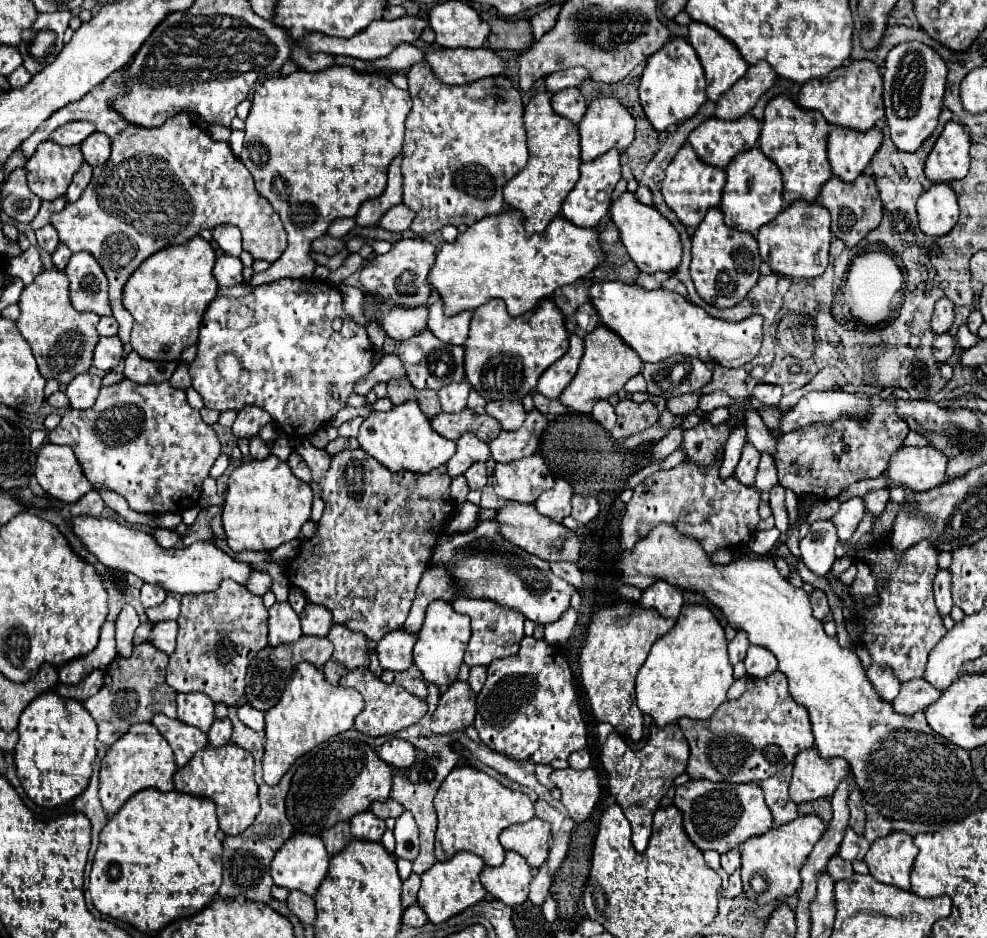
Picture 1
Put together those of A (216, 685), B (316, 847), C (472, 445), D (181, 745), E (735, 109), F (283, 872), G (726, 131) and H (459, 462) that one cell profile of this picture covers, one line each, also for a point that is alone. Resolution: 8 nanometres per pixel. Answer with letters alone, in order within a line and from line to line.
A
B F
C H
D
E
G

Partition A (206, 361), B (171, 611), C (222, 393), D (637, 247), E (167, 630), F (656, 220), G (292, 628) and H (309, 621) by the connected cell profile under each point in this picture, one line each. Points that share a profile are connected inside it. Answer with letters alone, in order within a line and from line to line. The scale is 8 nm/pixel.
A C
B
D F
E
G
H

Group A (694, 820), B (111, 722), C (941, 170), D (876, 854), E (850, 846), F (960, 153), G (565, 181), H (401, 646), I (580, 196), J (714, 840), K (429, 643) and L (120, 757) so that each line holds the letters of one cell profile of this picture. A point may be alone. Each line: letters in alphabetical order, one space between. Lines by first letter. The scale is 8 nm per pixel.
A J
B
C F
D
E
G
H
I
K
L

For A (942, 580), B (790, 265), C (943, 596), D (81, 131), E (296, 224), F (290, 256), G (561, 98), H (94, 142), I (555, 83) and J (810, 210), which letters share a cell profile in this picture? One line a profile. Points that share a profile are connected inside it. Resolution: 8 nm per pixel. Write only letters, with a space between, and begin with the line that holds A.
A C
B J
D
E F
G
H
I

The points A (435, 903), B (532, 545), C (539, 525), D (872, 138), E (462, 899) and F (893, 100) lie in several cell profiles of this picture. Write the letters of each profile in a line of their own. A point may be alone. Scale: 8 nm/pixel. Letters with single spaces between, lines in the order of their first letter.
A E
B C
D
F

